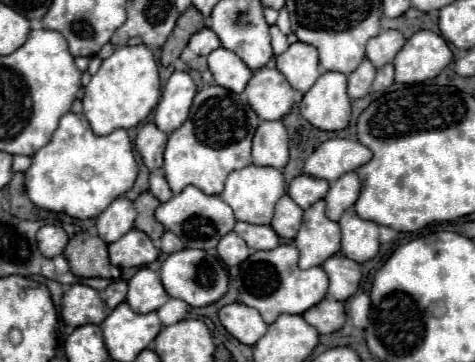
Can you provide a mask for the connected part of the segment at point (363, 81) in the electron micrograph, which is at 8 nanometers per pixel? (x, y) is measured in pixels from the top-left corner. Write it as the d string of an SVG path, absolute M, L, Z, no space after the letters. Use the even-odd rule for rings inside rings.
M362 60L362 64L348 76L348 96L352 100L366 96L370 92L374 74L376 74L376 68L368 60Z

